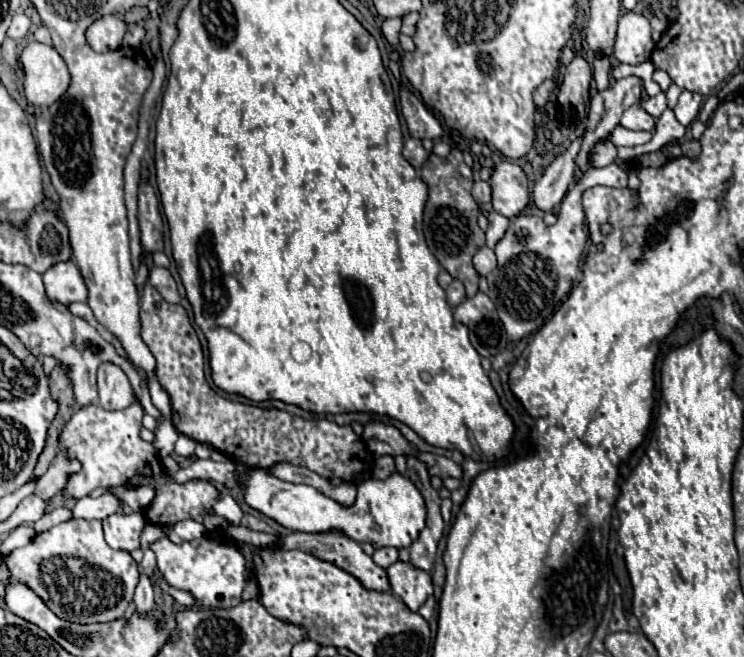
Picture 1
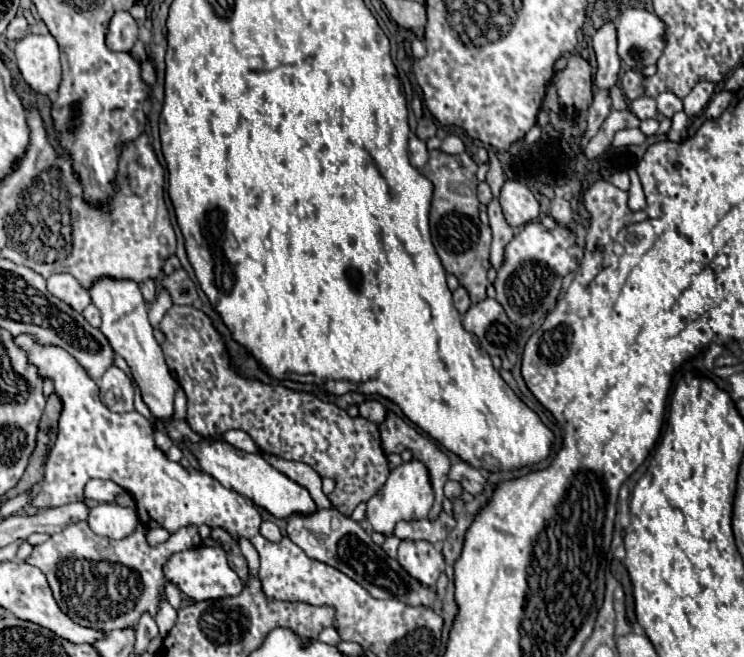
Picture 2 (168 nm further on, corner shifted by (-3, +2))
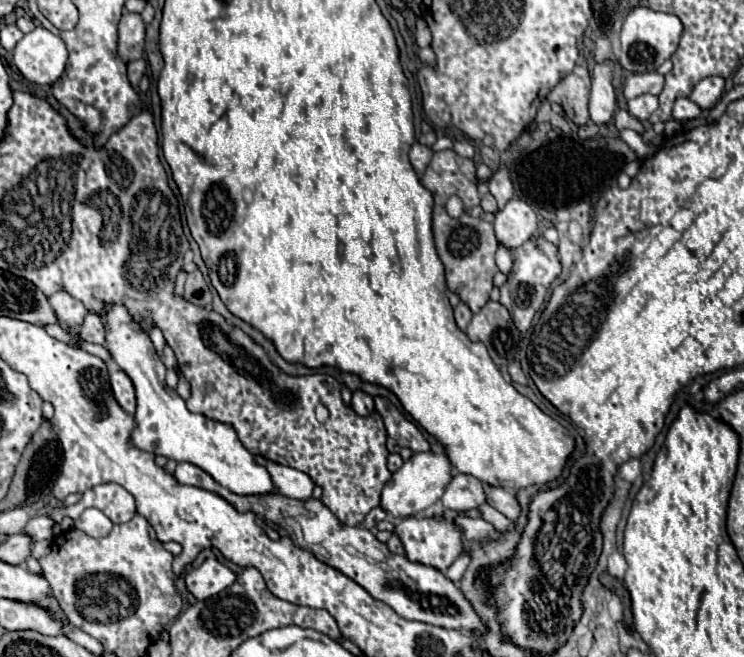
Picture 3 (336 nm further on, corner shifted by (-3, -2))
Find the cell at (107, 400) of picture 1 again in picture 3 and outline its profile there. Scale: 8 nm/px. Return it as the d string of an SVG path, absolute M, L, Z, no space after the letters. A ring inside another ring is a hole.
M116 369L110 373L110 385L112 385L112 391L120 403L120 407L134 415L136 411L136 395L134 395L134 385L130 381L130 377L122 371L122 369Z

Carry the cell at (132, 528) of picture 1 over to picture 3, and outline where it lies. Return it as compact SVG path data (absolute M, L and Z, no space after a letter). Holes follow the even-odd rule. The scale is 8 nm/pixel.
M86 509L76 519L76 529L84 531L90 537L106 537L110 533L110 529L112 529L112 521L102 511Z

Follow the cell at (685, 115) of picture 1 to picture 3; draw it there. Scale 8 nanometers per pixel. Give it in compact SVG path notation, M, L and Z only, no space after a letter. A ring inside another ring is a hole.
M714 75L714 77L706 77L704 81L696 83L690 99L692 99L700 109L706 111L706 109L712 109L712 107L718 103L722 91L724 91L724 79L718 77L718 75Z

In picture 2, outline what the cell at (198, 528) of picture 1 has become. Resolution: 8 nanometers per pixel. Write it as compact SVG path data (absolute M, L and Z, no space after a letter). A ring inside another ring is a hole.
M86 521L74 523L60 533L48 537L48 541L34 545L26 563L38 567L54 593L58 607L78 625L112 631L122 627L136 627L144 611L156 615L160 595L164 591L164 561L178 551L198 547L202 543L198 527L186 525L170 535L166 543L150 547L144 537L146 527L140 525L132 535L114 541L96 535Z

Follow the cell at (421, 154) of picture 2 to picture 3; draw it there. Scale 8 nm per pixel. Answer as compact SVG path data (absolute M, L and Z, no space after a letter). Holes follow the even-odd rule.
M414 143L412 149L410 149L410 163L414 167L414 171L418 173L418 177L424 173L424 169L428 167L430 159L432 159L432 149L426 147L426 145L420 145L420 143Z

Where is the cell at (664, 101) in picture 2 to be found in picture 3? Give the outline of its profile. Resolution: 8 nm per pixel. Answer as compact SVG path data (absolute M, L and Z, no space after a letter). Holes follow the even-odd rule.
M678 99L672 113L674 113L674 119L684 121L684 119L696 119L702 113L702 109L690 99Z

